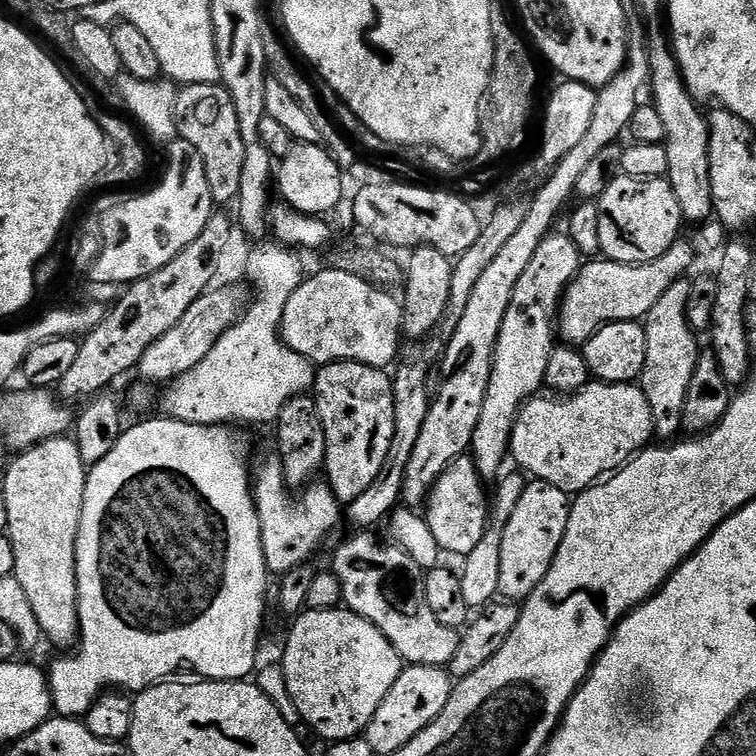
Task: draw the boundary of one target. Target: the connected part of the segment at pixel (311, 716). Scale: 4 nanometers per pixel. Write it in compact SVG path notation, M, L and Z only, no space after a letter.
M343 607L321 612L304 610L291 621L291 624L288 641L284 644L282 667L286 674L286 690L290 690L294 706L298 706L301 721L305 725L308 723L324 742L357 739L367 728L370 718L374 718L374 710L382 706L382 698L390 694L390 686L398 682L400 673L406 667L398 650L390 646L386 634L382 634L378 626Z

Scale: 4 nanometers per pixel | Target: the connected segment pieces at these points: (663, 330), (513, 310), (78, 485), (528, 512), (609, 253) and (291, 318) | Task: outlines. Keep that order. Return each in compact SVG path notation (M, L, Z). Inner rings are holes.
M688 278L674 282L674 286L670 286L670 290L666 290L658 302L654 302L654 310L650 310L643 321L646 366L642 366L638 386L642 394L646 394L646 402L650 402L652 431L655 439L660 442L672 442L681 435L686 386L690 386L694 366L698 366L702 351L701 345L696 345L697 333L686 322L686 297L690 295L691 285L691 279Z
M553 230L549 232L534 250L534 258L526 266L522 278L518 278L518 286L514 286L514 298L510 298L510 306L506 310L506 318L502 318L502 330L498 330L498 340L494 346L494 358L492 359L492 373L490 382L486 386L486 400L482 402L482 414L478 414L478 424L474 426L470 455L480 477L493 478L501 475L500 467L510 456L512 442L512 427L516 425L516 415L521 408L533 399L544 388L544 375L546 374L546 362L550 362L550 354L554 347L554 321L558 316L560 297L564 295L564 289L568 287L576 273L582 267L582 257L578 246L568 237L567 231Z
M67 435L44 440L17 456L2 488L8 515L6 535L14 546L14 575L34 610L34 618L38 618L41 637L56 648L64 648L60 650L68 650L80 638L76 539L88 472L75 439Z
M537 479L526 484L502 535L497 590L505 601L527 600L538 582L546 578L552 559L558 554L558 546L562 546L562 538L566 534L569 507L569 493L558 490L558 486L550 486L550 482Z
M620 174L606 186L606 190L599 196L598 203L598 238L600 252L609 260L617 260L623 264L641 264L654 262L674 246L676 240L681 239L680 224L685 223L682 210L678 206L678 198L674 198L674 190L668 185L667 179L639 180Z
M330 267L323 271L313 276L311 273L290 294L281 314L280 339L316 366L353 360L371 368L387 369L402 348L401 301L397 297L395 300L391 291L354 278L354 274Z

